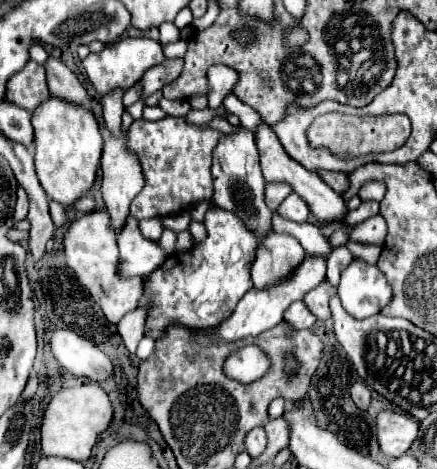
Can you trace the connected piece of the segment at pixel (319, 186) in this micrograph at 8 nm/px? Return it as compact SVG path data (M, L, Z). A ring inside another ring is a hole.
M261 122L255 130L255 144L259 150L259 158L261 158L261 168L263 168L263 176L267 182L287 182L293 186L293 190L309 204L313 216L319 222L331 222L331 220L343 220L343 216L347 214L347 204L341 198L341 194L333 192L315 172L309 172L307 168L303 168L299 162L295 162L293 158L289 158L289 154L285 152L285 148L281 148L281 142L277 140L277 136L271 132L271 128Z

